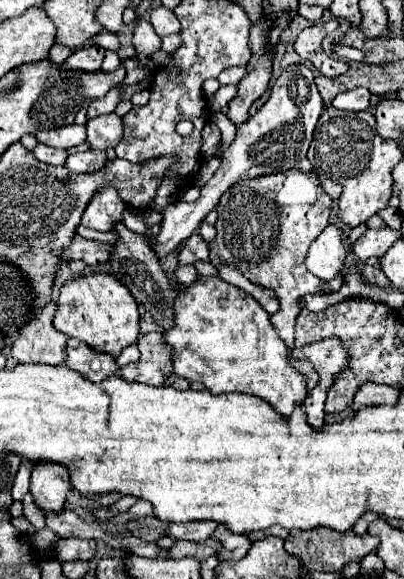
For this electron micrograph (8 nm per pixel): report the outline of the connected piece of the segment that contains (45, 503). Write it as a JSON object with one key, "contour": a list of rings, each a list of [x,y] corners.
{"contour":[[[35,465],[31,475],[31,495],[43,513],[61,513],[71,491],[69,473],[63,465]]]}

